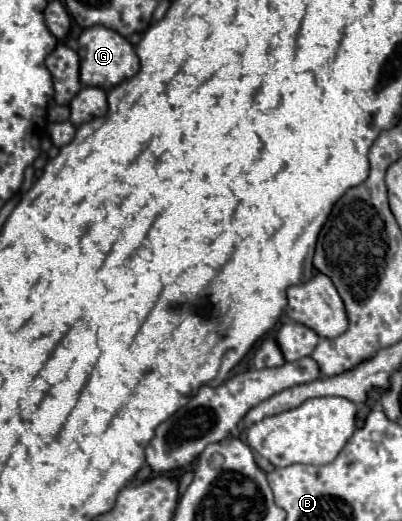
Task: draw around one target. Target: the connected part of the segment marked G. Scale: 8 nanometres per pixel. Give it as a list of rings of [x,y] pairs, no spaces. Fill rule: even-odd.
[[[92,26],[86,28],[78,38],[78,54],[80,54],[80,82],[84,86],[96,86],[102,90],[112,90],[116,84],[132,78],[140,70],[138,56],[132,48],[132,44],[120,36],[118,32],[106,28],[106,26]]]

